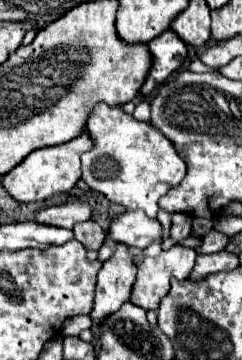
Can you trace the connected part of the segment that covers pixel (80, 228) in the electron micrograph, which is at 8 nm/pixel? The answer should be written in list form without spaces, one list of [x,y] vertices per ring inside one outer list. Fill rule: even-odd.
[[[96,221],[76,223],[72,231],[74,231],[76,241],[80,241],[86,249],[98,251],[102,247],[102,243],[104,243],[104,229]]]

